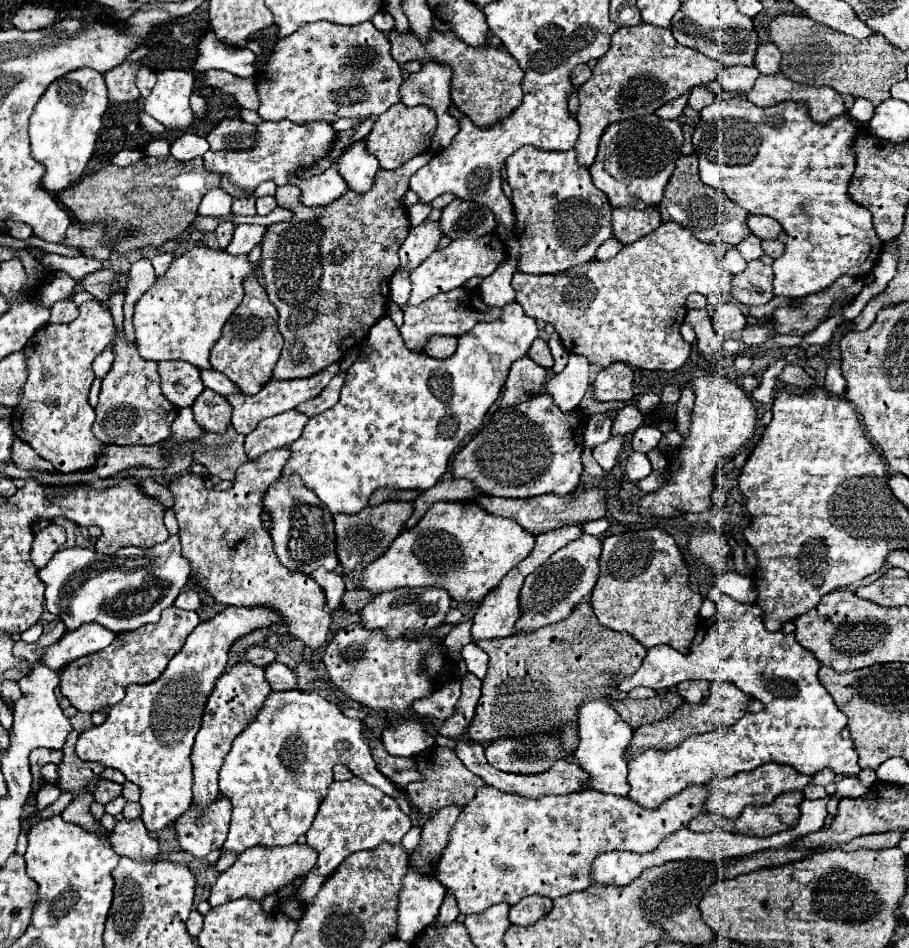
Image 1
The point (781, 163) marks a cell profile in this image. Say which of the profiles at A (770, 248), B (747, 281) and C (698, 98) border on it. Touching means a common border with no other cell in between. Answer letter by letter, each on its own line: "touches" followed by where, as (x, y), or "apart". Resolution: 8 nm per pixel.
A: touches (783, 251)
B: touches (772, 281)
C: touches (707, 105)

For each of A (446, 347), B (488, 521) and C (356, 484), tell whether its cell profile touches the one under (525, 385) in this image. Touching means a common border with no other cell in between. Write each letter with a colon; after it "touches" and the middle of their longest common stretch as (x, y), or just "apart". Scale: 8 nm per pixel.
A: apart
B: apart
C: touches (509, 371)

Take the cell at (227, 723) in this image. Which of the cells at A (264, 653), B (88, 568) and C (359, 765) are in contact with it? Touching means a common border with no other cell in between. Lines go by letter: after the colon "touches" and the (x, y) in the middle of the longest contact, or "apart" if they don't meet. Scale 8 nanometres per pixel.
A: touches (252, 663)
B: apart
C: touches (233, 741)

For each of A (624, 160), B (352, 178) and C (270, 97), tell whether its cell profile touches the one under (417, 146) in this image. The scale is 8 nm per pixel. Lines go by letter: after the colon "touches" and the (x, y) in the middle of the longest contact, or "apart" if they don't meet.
A: apart
B: touches (372, 153)
C: touches (388, 108)

